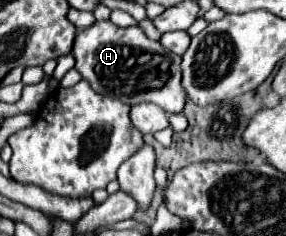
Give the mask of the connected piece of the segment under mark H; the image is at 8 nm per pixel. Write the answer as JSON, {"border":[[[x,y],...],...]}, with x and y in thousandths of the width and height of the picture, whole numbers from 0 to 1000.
{"border":[[[332,89],[318,114],[269,140],[262,284],[353,403],[416,419],[444,445],[500,428],[556,445],[577,479],[633,479],[647,445],[647,386],[633,369],[633,242],[570,208],[556,174],[521,165],[479,106],[409,114],[388,89]]]}

